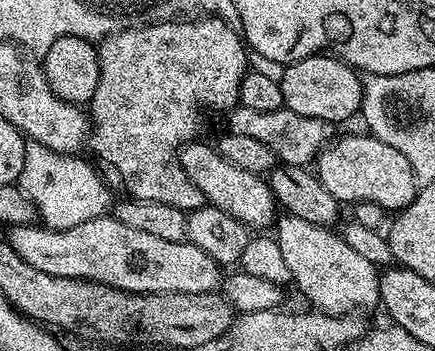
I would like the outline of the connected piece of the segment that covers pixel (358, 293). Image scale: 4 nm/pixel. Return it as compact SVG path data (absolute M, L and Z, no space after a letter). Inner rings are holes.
M282 215L276 221L276 236L284 260L288 262L291 282L295 286L298 284L299 291L314 304L311 306L317 312L342 317L379 304L379 266L368 263L368 259L352 251L352 247L348 247L346 240L333 228L308 223L308 219Z

